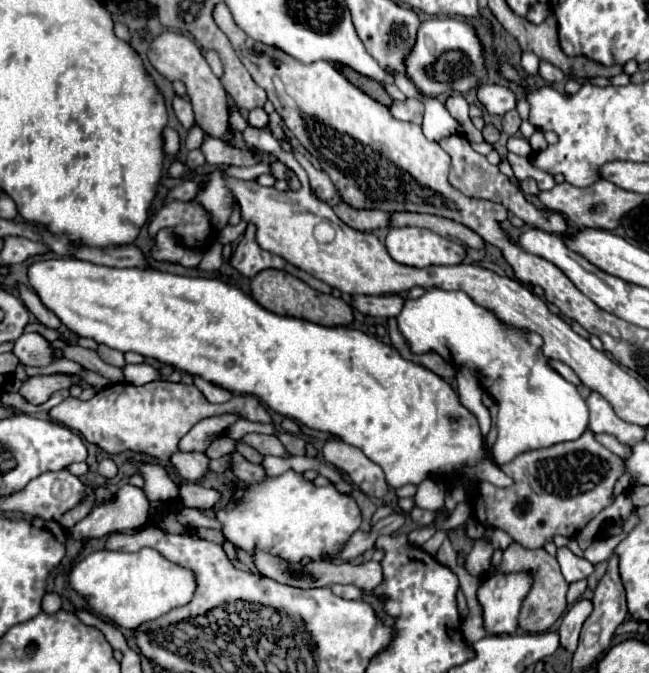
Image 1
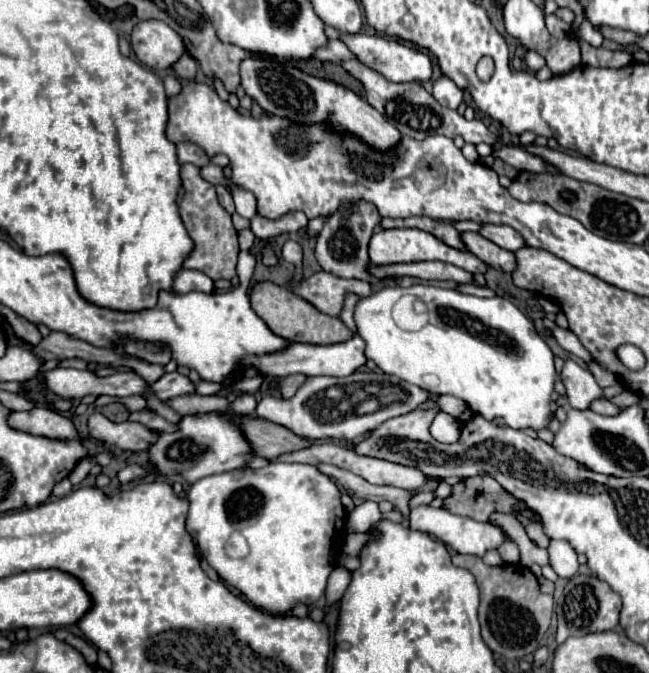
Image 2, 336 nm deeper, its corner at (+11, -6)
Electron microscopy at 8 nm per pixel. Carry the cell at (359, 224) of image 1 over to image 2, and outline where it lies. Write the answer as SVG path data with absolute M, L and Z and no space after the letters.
M413 216L413 218L383 218L381 220L381 228L419 228L425 230L429 234L433 234L435 238L439 238L441 242L445 242L451 248L459 248L463 250L463 242L459 238L459 232L453 228L451 222L439 222L439 220L431 220L427 216Z

